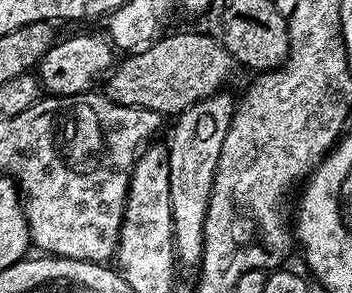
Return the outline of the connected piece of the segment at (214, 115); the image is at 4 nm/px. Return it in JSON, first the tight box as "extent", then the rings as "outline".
{"extent":[167,90,235,269],"outline":[[[222,90],[215,96],[208,96],[192,104],[176,117],[173,133],[167,139],[167,163],[171,178],[171,210],[173,211],[173,250],[178,265],[185,268],[200,269],[203,258],[203,230],[205,215],[209,209],[209,199],[213,193],[213,179],[217,173],[219,154],[223,150],[223,138],[227,138],[227,130],[233,121],[235,100],[228,96],[228,91]]]}

